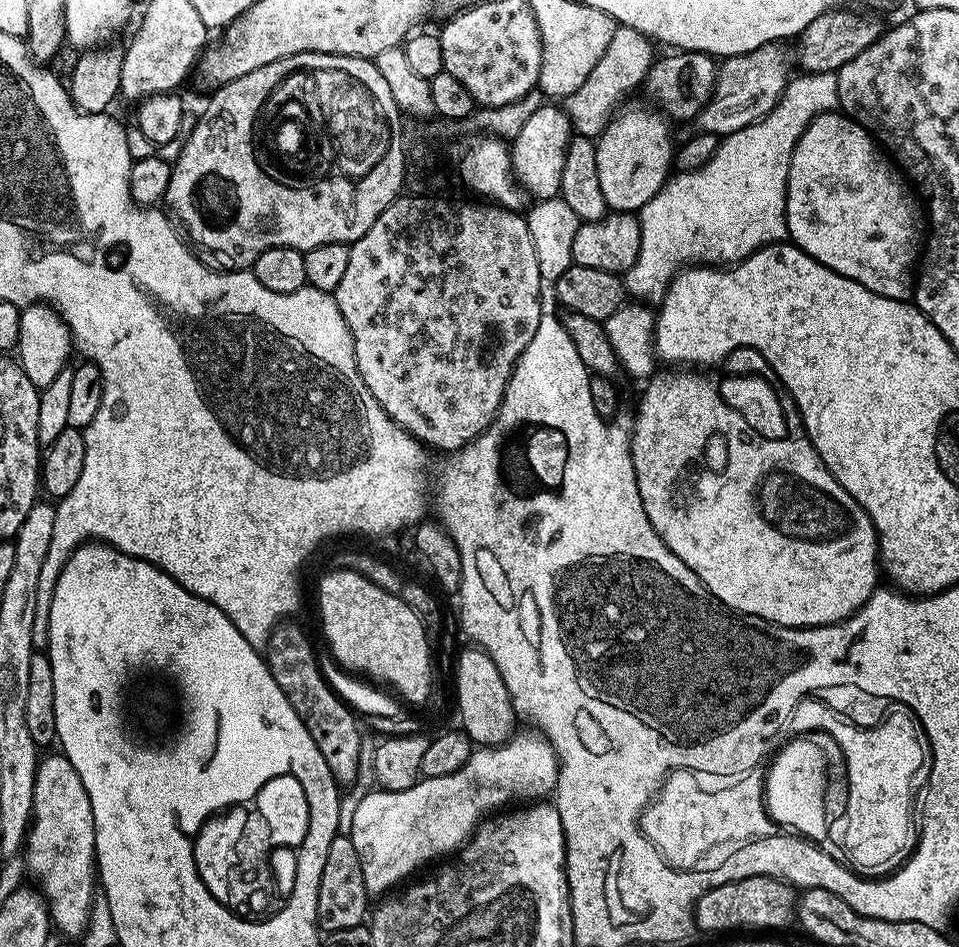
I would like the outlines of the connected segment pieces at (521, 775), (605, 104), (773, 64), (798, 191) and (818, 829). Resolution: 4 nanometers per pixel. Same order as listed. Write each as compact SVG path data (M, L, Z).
M539 730L520 731L513 731L506 742L495 746L477 747L472 757L454 774L446 774L442 778L426 776L417 780L414 786L397 792L371 790L362 798L358 810L354 813L351 838L354 850L358 850L358 859L362 862L362 878L366 878L369 897L383 897L397 886L403 885L409 878L415 877L415 872L423 864L451 857L471 840L477 824L489 814L517 802L539 801L547 797L544 796L547 792L549 795L555 789L556 779L560 776L560 759L556 757L551 742Z
M617 25L605 53L593 70L590 70L589 77L574 94L563 97L563 110L571 118L573 131L577 135L594 140L604 132L618 98L647 79L647 74L656 60L656 53L654 54L652 48L654 49L653 43L641 32L632 27Z
M777 42L758 46L758 50L750 50L737 56L723 57L718 64L712 96L698 117L699 131L723 138L770 114L770 110L780 101L790 79L788 52L784 48L787 47Z
M839 111L824 112L806 126L790 158L784 213L788 216L791 243L807 256L813 256L830 270L874 290L874 294L895 300L908 300L913 295L913 265L921 255L922 241L926 236L925 213L899 167L885 155L872 133L851 116Z
M797 736L798 738L790 741L776 756L776 761L772 764L772 769L769 767L766 772L766 803L768 805L768 815L776 821L777 825L784 826L789 824L793 833L799 834L812 841L813 844L817 844L818 841L824 838L824 822L828 822L830 818L830 810L834 816L838 816L838 810L840 810L840 804L844 804L844 790L838 790L838 772L840 772L840 764L842 760L838 762L830 762L830 758L834 758L834 750L828 750L822 748L818 743L812 741L808 736Z

